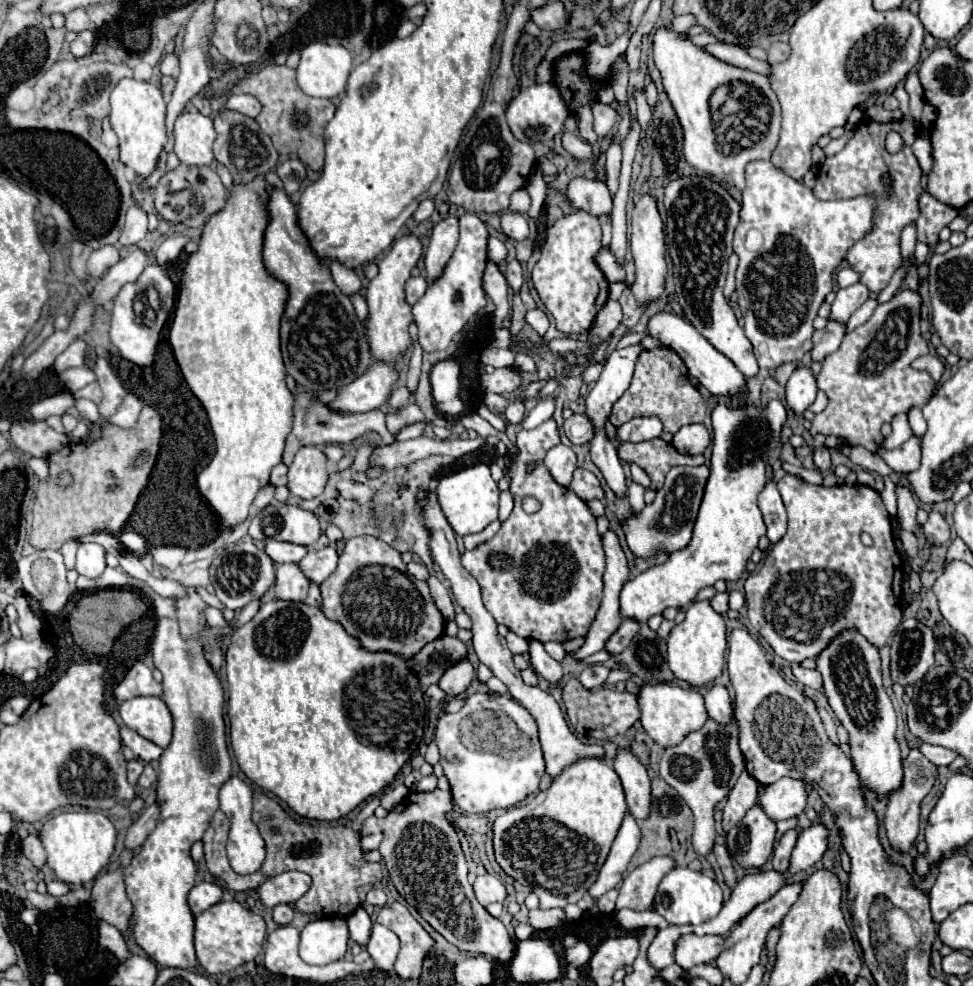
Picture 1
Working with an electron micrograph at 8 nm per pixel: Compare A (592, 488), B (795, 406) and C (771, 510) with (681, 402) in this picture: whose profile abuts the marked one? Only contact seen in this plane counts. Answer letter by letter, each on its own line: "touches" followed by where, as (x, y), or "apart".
A: apart
B: apart
C: apart

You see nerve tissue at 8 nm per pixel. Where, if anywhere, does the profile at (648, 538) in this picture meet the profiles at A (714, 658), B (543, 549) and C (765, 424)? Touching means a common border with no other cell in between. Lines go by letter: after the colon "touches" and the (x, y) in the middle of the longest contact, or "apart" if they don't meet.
A: apart
B: apart
C: touches (697, 514)

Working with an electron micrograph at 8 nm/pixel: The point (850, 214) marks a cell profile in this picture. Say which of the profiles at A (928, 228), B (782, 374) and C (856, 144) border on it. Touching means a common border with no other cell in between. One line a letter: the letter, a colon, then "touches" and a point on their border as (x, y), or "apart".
A: apart
B: touches (785, 363)
C: touches (851, 198)

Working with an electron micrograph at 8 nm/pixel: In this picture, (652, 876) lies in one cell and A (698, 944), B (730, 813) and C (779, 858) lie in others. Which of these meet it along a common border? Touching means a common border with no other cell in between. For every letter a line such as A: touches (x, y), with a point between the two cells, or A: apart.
A: apart
B: apart
C: apart

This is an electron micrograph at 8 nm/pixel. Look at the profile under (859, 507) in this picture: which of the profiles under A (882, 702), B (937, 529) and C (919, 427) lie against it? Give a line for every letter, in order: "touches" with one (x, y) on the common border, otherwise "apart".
A: touches (841, 634)
B: apart
C: apart

